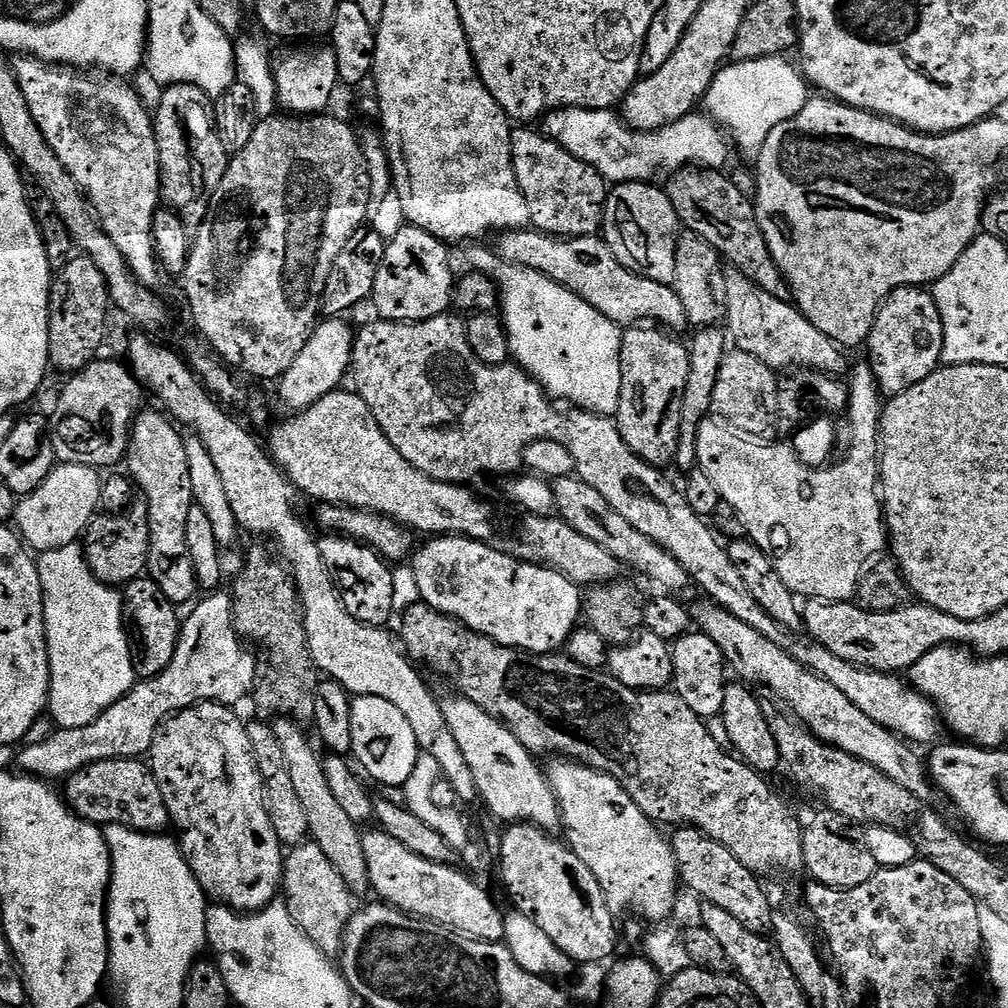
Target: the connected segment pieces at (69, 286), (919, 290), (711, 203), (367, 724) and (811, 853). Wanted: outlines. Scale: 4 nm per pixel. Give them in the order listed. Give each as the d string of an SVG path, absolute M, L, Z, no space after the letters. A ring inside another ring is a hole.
M83 254L73 255L72 261L67 264L61 272L55 273L52 281L52 293L50 294L50 306L48 307L48 358L53 369L56 368L60 372L68 372L67 374L75 374L81 372L85 366L91 364L93 360L101 355L100 347L104 344L104 335L108 332L108 308L110 312L110 301L108 298L108 287L106 286L106 278L102 278L102 270L98 270L98 266L94 266L94 262L89 256Z
M927 287L899 288L881 304L866 345L867 363L872 365L874 378L881 393L891 398L918 386L922 378L941 367L943 350L942 316Z
M689 166L681 168L679 172L673 172L667 177L666 191L670 202L676 211L676 219L687 231L697 232L702 238L706 238L706 242L710 242L710 246L714 246L714 250L718 250L721 257L735 271L746 274L746 278L750 278L750 282L754 282L758 286L762 286L762 290L766 290L766 294L774 294L774 298L779 300L792 300L792 291L788 288L788 283L784 275L778 270L778 266L774 262L774 258L768 249L766 238L760 229L760 223L756 217L756 210L751 199L744 197L744 192L732 180L724 177L725 173L720 170L709 170L699 166Z
M358 696L352 702L351 755L380 783L380 786L403 786L416 765L418 749L410 722L398 709L377 696Z
M820 810L809 824L803 825L805 873L812 875L811 879L817 884L828 888L857 888L862 882L870 882L870 878L878 870L870 849L866 846L864 828L855 824L837 812Z

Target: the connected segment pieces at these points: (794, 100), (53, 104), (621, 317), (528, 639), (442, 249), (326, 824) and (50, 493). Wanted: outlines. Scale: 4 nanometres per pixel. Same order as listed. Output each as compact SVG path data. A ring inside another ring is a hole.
M767 56L766 58L758 58L757 60L747 60L746 62L742 62L741 64L737 64L735 62L729 63L727 66L721 68L720 72L714 78L714 82L710 86L710 90L708 91L706 97L706 112L707 115L711 116L713 120L716 121L717 124L723 126L730 133L732 131L731 139L734 141L736 139L736 144L741 148L742 151L745 152L749 158L755 158L760 155L760 148L766 142L766 138L770 134L770 130L774 130L774 126L778 126L782 122L786 122L790 118L794 118L794 114L798 114L798 110L802 110L802 106L806 106L806 102L810 99L810 85L807 80L804 79L801 69L797 67L795 63L792 64L788 61L788 58L784 56Z
M21 55L15 61L16 81L26 94L26 106L30 106L30 114L34 114L34 122L38 122L38 130L50 142L58 160L78 182L78 186L87 196L92 211L100 224L110 234L114 246L122 250L126 262L132 272L147 288L159 289L162 269L156 259L156 243L154 242L154 214L161 207L160 195L160 159L156 145L156 129L153 117L144 109L140 96L128 85L129 81L111 74L87 76L87 71L67 64L48 64L45 60L37 60L35 56Z
M529 226L501 232L495 240L496 255L511 264L526 266L530 270L538 270L538 274L546 274L546 278L578 294L582 302L594 306L594 310L610 318L610 322L621 326L640 326L651 322L676 334L689 327L686 309L683 308L682 298L678 298L675 287L654 282L622 266L618 258L614 258L614 250L610 250L608 243L599 235L555 236Z
M437 536L425 540L428 541L421 548L419 545L410 556L412 580L420 591L419 599L434 610L462 622L470 630L507 648L541 656L547 652L559 653L581 623L581 589L552 568L544 568L541 564L526 564L513 556L498 554L498 550L490 550L490 546L482 541L465 536Z
M405 226L392 240L384 245L384 257L378 266L378 278L374 278L374 290L370 297L376 303L375 315L381 320L395 320L397 324L417 324L419 320L429 320L445 315L453 307L454 275L452 260L448 257L449 245L426 230Z
M276 718L271 721L274 738L282 745L282 755L286 758L286 770L290 770L290 778L294 781L294 790L298 794L298 802L302 802L302 810L306 810L308 835L311 843L317 844L330 858L334 870L342 874L342 882L352 891L353 897L369 895L372 883L370 870L366 870L366 853L362 851L364 837L361 829L342 811L342 805L334 799L330 790L330 782L326 782L326 770L321 753L316 753L317 745L308 741L305 729L294 720Z
M61 464L34 490L17 503L14 528L33 553L58 550L77 543L88 530L100 507L99 471L85 464Z

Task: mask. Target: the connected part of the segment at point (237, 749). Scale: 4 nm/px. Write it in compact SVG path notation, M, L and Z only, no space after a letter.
M195 704L193 708L188 708L184 712L178 712L174 716L168 717L164 725L158 730L158 734L152 743L150 753L150 767L154 778L158 782L158 790L162 790L162 798L166 802L169 821L180 831L178 843L180 852L184 860L190 866L194 878L202 886L205 896L209 901L217 905L232 908L236 912L261 912L267 904L273 903L281 895L284 882L284 857L286 855L285 845L280 843L278 834L274 834L274 822L270 822L268 813L268 801L264 798L264 779L260 773L258 762L254 758L254 750L250 746L250 738L245 721L240 721L235 716L233 709L227 704Z

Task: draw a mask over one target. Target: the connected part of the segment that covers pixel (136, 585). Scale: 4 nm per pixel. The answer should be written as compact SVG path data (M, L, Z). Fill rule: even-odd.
M150 578L130 581L122 595L128 645L132 648L132 665L139 679L149 680L170 666L170 658L174 658L174 650L178 646L182 616L176 613L179 612L177 605L172 604Z

